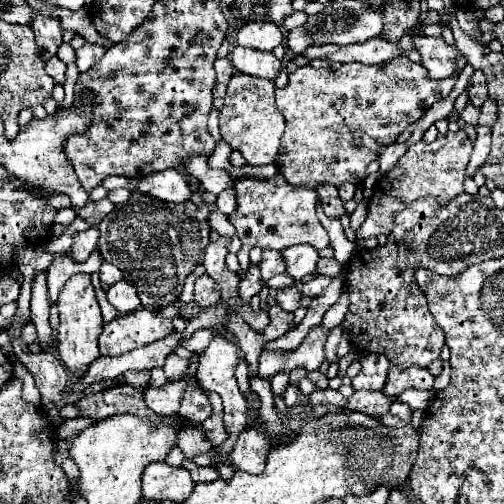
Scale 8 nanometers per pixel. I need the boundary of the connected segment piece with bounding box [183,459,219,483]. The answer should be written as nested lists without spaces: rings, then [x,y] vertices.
[[[189,459],[183,461],[183,467],[191,473],[193,483],[211,483],[211,481],[219,479],[219,473],[217,473],[215,467],[199,467],[199,465],[195,465],[195,463],[189,461]]]

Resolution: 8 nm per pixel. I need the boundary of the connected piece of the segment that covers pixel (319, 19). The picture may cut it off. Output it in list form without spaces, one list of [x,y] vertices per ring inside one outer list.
[[[333,1],[321,13],[309,15],[305,25],[287,31],[287,47],[291,49],[293,55],[303,55],[305,49],[311,47],[311,45],[363,43],[371,37],[379,37],[381,27],[383,27],[383,15],[379,11],[373,11],[367,3],[361,3],[361,1]]]

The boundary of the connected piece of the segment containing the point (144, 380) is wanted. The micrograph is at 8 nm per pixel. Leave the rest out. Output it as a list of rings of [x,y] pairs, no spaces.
[[[129,371],[129,373],[123,373],[117,381],[119,381],[119,383],[133,385],[133,387],[139,387],[139,389],[145,389],[145,387],[149,387],[149,373],[143,373],[143,371]]]

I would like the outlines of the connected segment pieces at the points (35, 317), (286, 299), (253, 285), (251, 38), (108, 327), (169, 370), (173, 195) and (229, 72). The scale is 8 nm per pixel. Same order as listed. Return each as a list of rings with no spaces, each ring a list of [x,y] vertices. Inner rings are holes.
[[[37,273],[33,279],[33,287],[31,287],[31,321],[37,327],[37,335],[39,335],[39,343],[43,349],[49,347],[51,341],[51,327],[49,327],[49,295],[47,295],[47,273]]]
[[[285,287],[281,291],[277,291],[275,295],[275,301],[281,309],[285,311],[295,311],[299,307],[299,301],[301,301],[301,293],[295,289],[295,287]]]
[[[253,265],[249,267],[247,275],[241,279],[239,283],[239,297],[243,301],[251,301],[253,295],[257,295],[261,291],[261,279],[259,279],[259,267]]]
[[[251,19],[237,31],[237,43],[243,47],[255,47],[259,51],[273,51],[281,45],[285,33],[279,25],[267,23],[265,19]]]
[[[137,309],[133,313],[123,313],[103,325],[99,351],[101,355],[117,357],[133,351],[135,347],[159,341],[171,331],[171,321],[161,317],[155,309]]]
[[[171,353],[167,359],[165,359],[165,367],[163,367],[165,375],[169,381],[179,381],[179,379],[185,379],[189,375],[189,361],[181,359],[177,353]]]
[[[167,169],[167,171],[143,177],[137,185],[137,193],[149,195],[153,199],[167,201],[167,203],[181,203],[191,199],[191,189],[185,183],[185,177],[175,169]]]
[[[225,57],[225,59],[215,59],[215,71],[217,71],[217,81],[219,83],[229,83],[229,79],[233,77],[233,65],[231,61]]]

